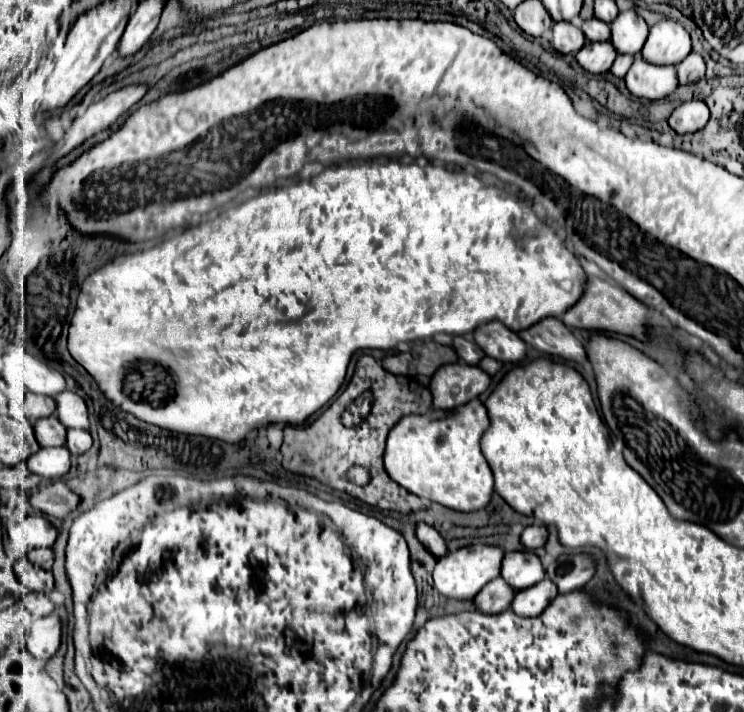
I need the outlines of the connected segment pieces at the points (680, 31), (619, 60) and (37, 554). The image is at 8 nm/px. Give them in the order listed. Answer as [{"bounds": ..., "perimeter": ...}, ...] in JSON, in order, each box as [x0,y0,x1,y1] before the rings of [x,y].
[{"bounds":[642,20,690,64],"perimeter":[[[660,20],[650,28],[642,56],[652,64],[678,64],[690,54],[690,34],[676,20]]]},{"bounds":[610,54,634,78],"perimeter":[[[618,54],[616,60],[614,60],[614,64],[612,64],[612,68],[610,68],[610,72],[612,72],[614,76],[618,76],[618,78],[624,78],[624,74],[628,72],[628,68],[630,68],[632,62],[634,62],[634,56]]]},{"bounds":[28,548,54,570],"perimeter":[[[42,548],[42,550],[32,550],[28,552],[28,560],[44,570],[52,570],[52,562],[54,562],[54,554],[52,548]]]}]

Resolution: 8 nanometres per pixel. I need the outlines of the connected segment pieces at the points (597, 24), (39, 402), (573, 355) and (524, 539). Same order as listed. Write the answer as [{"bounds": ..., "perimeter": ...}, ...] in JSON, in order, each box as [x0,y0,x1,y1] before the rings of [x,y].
[{"bounds":[582,18,610,42],"perimeter":[[[596,18],[584,20],[582,22],[582,32],[590,42],[604,42],[604,40],[610,38],[610,26],[602,20],[596,20]]]},{"bounds":[24,392,56,422],"perimeter":[[[28,392],[24,410],[26,410],[26,416],[30,418],[30,422],[36,422],[38,418],[50,416],[56,410],[56,402],[50,396],[40,396],[40,394]]]},{"bounds":[518,318,588,364],"perimeter":[[[544,318],[538,324],[534,324],[532,328],[522,330],[518,336],[526,344],[530,344],[532,348],[548,356],[568,360],[568,362],[578,362],[578,364],[588,360],[584,346],[574,338],[570,328],[566,328],[556,318]]]},{"bounds":[520,526,548,550],"perimeter":[[[526,526],[524,532],[522,532],[522,536],[520,536],[520,542],[528,550],[538,550],[538,548],[544,546],[546,536],[548,536],[548,532],[546,532],[544,526]]]}]

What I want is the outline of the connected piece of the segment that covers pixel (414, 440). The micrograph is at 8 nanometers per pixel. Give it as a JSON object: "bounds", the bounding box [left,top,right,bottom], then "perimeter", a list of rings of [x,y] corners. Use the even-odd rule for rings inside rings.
{"bounds":[384,400,494,512],"perimeter":[[[472,400],[452,412],[404,416],[388,434],[384,466],[394,482],[408,492],[438,502],[458,512],[474,512],[488,506],[494,494],[494,476],[480,450],[480,438],[490,426],[480,400]]]}

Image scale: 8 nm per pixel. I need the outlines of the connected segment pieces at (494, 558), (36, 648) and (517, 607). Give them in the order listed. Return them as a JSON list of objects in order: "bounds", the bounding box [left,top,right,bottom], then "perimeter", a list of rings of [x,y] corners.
[{"bounds":[434,544,504,600],"perimeter":[[[474,544],[460,548],[456,552],[450,552],[444,558],[438,558],[434,568],[434,586],[436,590],[452,600],[472,600],[490,580],[500,576],[500,562],[504,558],[504,552],[496,546],[486,544]]]},{"bounds":[28,614,60,660],"perimeter":[[[56,614],[38,618],[28,634],[28,650],[38,660],[50,660],[60,646],[60,618]]]},{"bounds":[512,578,558,618],"perimeter":[[[544,578],[540,584],[532,586],[532,588],[524,588],[518,590],[514,600],[512,600],[512,612],[516,612],[522,618],[534,618],[540,616],[544,612],[544,608],[558,596],[556,586]]]}]

